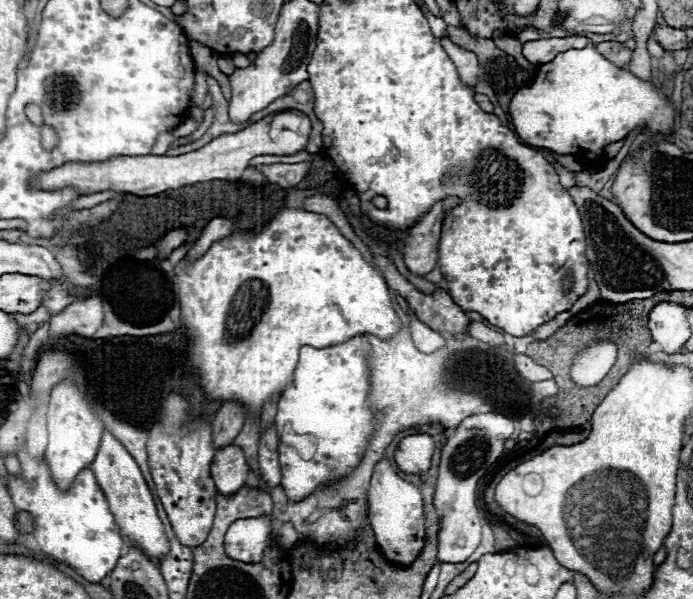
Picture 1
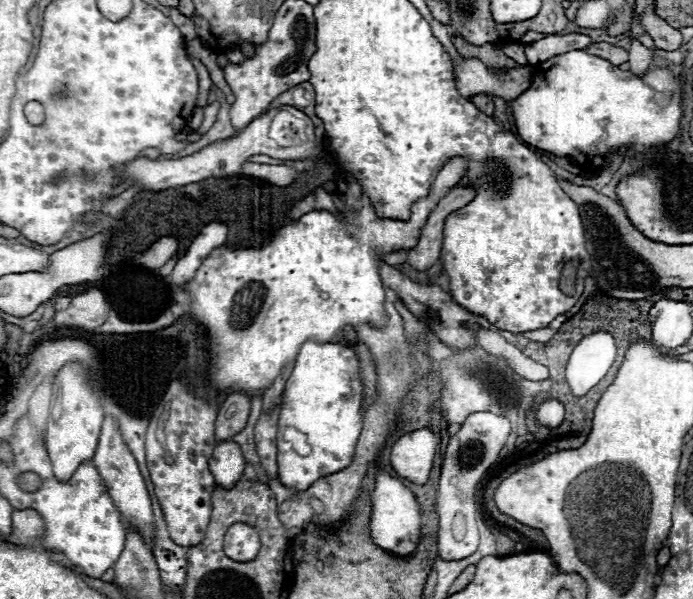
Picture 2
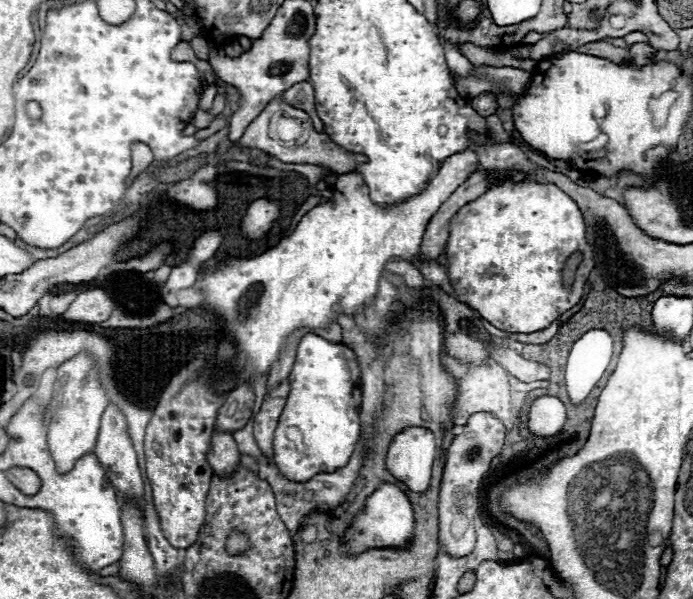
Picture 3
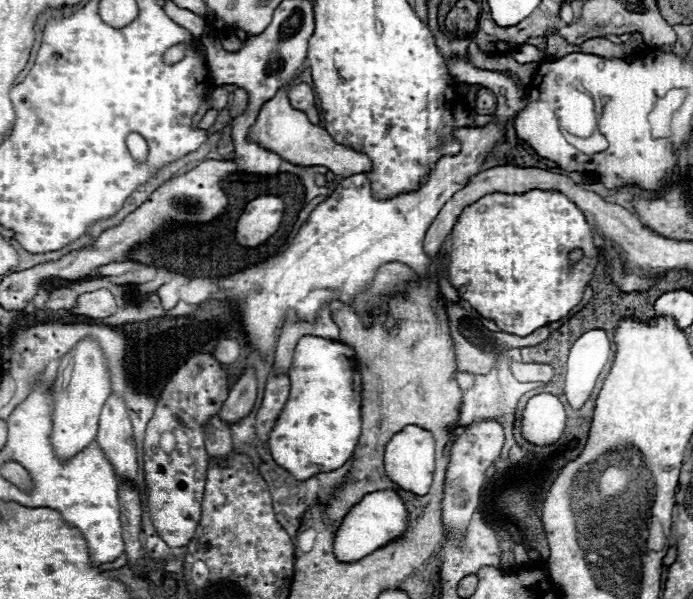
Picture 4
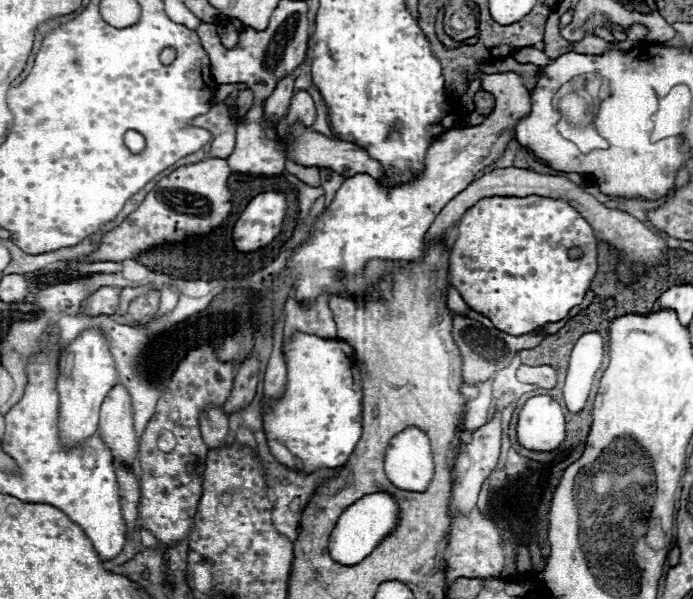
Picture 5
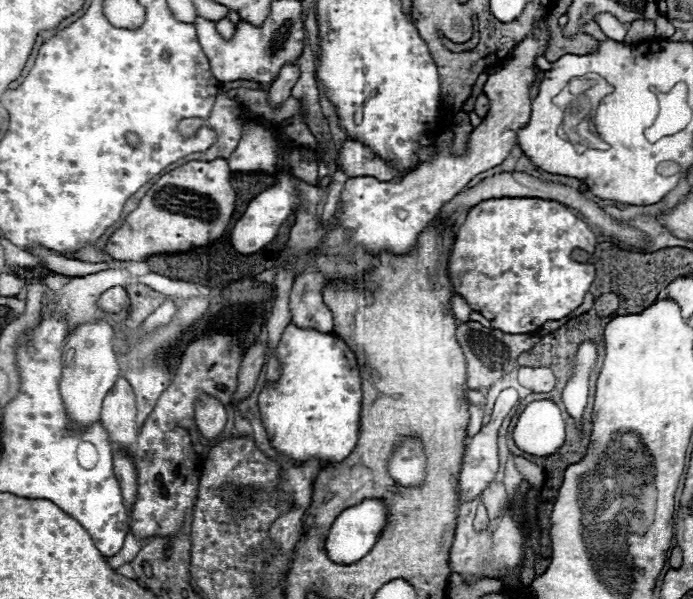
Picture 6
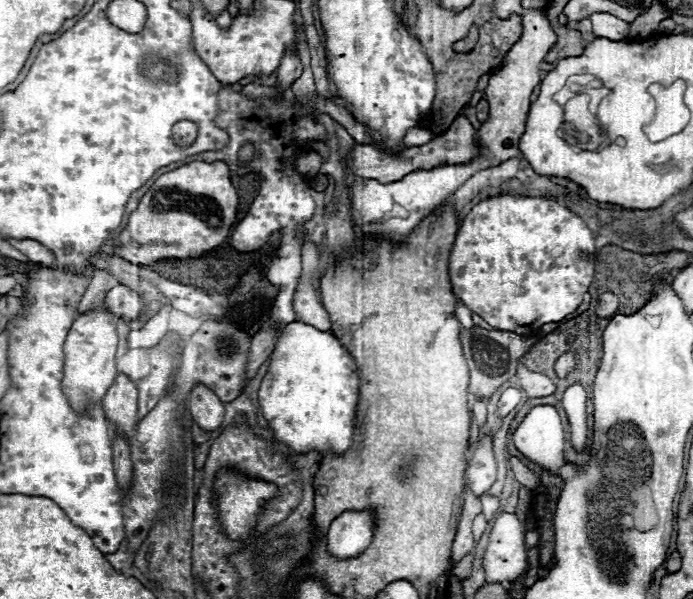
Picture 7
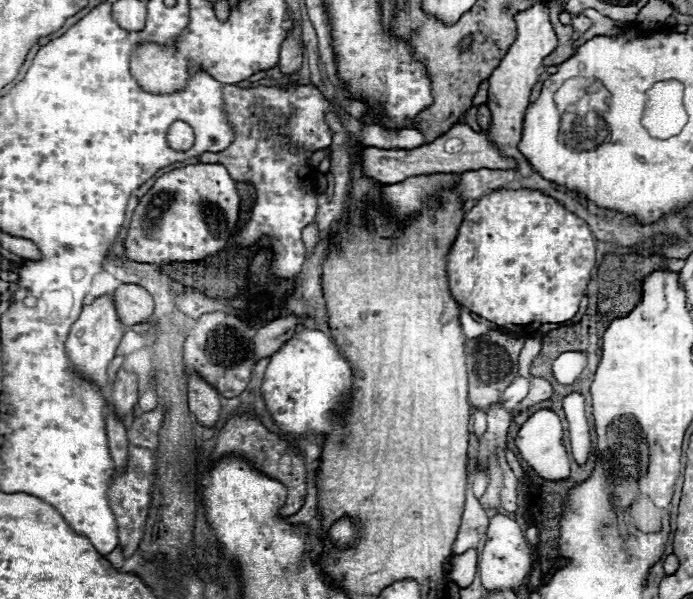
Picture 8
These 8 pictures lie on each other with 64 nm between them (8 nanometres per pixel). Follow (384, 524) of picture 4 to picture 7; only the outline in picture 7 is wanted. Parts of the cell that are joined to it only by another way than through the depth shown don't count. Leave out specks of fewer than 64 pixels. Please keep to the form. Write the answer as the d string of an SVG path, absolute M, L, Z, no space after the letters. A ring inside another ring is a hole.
M344 512L328 530L328 550L336 558L358 556L372 538L370 512Z

